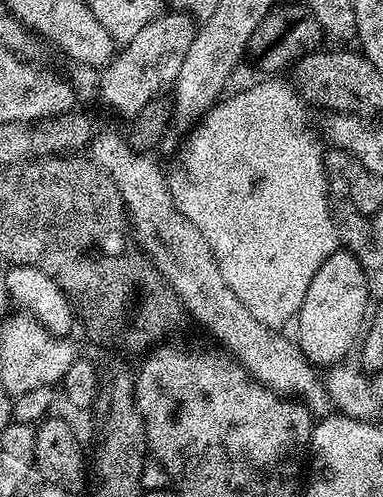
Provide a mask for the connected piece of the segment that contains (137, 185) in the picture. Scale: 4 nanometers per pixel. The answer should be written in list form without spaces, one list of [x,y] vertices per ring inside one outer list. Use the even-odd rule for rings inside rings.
[[[114,130],[95,133],[88,145],[88,154],[116,184],[138,245],[182,301],[187,315],[193,321],[195,318],[218,341],[215,343],[233,354],[259,384],[305,402],[311,415],[325,415],[331,405],[330,398],[314,363],[304,356],[293,337],[285,338],[275,327],[266,326],[252,316],[240,296],[228,288],[228,280],[224,280],[204,232],[178,211],[167,175],[162,175],[161,168],[149,158],[151,155],[131,147],[129,141]]]

